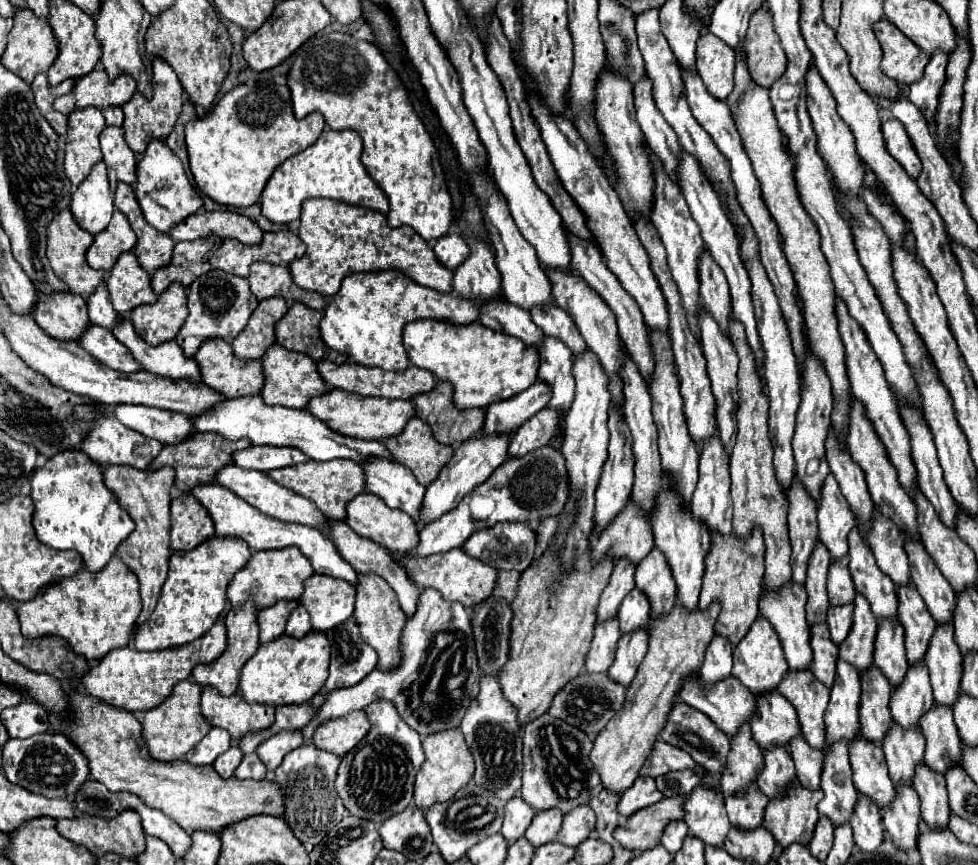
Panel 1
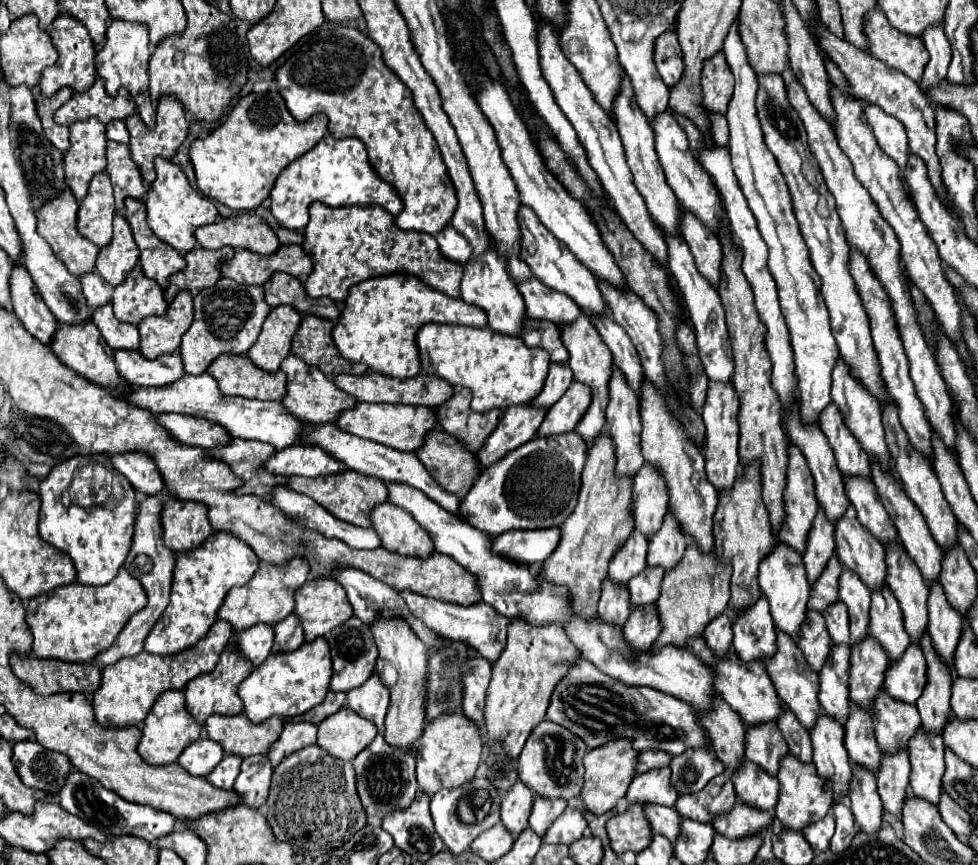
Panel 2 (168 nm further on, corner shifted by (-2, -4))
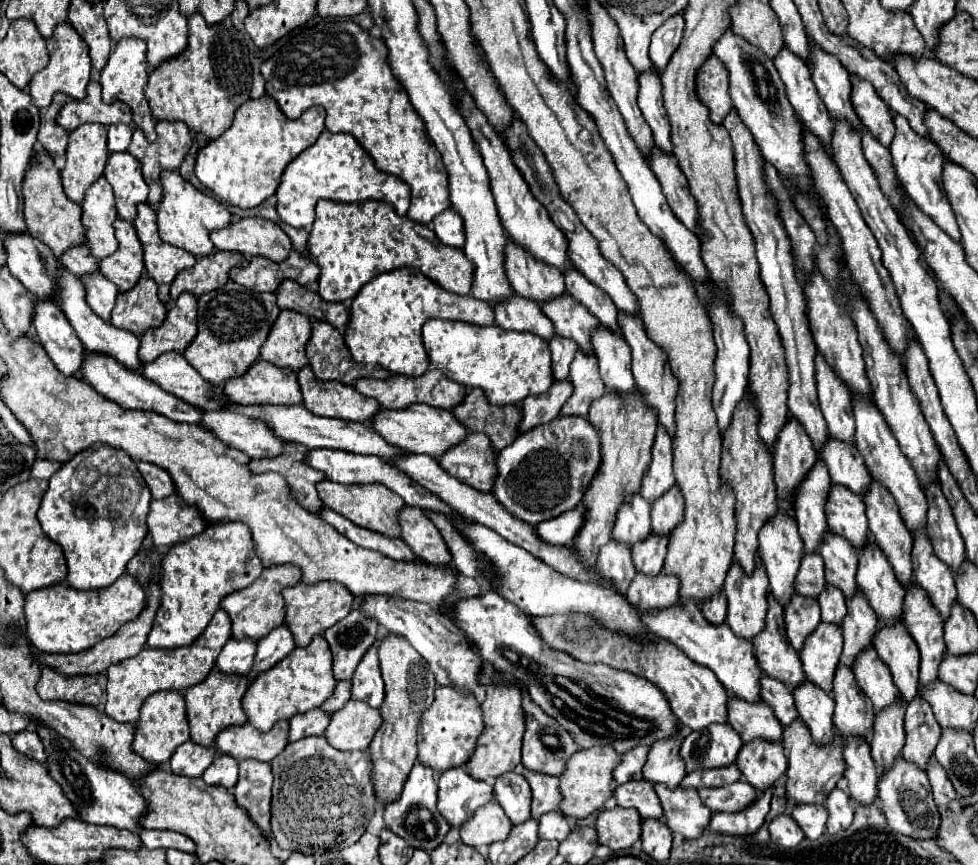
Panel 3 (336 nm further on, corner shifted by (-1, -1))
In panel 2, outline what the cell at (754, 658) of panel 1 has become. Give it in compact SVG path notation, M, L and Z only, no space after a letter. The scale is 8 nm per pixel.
M763 595L751 609L747 607L735 613L733 635L733 647L743 661L763 659L775 653L775 623Z

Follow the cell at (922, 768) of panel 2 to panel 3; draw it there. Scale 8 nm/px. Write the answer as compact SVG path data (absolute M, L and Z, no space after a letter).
M916 696L908 704L904 728L906 728L906 744L902 750L902 758L916 764L920 770L926 770L938 746L942 728L934 720L932 708L922 696Z

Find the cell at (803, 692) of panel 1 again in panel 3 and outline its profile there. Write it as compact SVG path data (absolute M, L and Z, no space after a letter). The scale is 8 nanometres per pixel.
M770 600L770 612L766 620L764 632L760 632L754 640L754 654L762 672L770 678L780 680L788 688L798 688L804 684L804 670L798 652L790 648L786 640L786 624L784 624L784 608Z

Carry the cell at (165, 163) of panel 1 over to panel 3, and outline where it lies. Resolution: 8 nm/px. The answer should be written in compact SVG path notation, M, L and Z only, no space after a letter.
M162 170L160 174L162 184L162 200L156 206L158 216L158 232L160 238L176 248L182 248L196 258L202 258L214 250L210 242L210 232L216 228L226 228L230 224L230 212L218 200L198 192L190 182L186 182L174 170Z

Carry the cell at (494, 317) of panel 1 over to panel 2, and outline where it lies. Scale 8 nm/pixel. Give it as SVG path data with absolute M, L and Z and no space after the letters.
M491 239L491 251L483 255L483 259L471 259L467 261L467 271L463 273L461 281L461 299L465 303L481 307L489 317L489 327L497 333L505 335L519 335L525 319L525 303L523 297L517 291L517 285L507 275L507 257L501 257L497 253L495 241Z

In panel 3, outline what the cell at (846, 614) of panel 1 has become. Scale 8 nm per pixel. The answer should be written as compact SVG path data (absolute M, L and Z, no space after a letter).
M826 586L826 592L822 592L822 596L818 596L818 604L822 608L822 622L826 624L842 624L844 616L846 616L846 600L842 596L842 592L838 592L838 588L834 586Z

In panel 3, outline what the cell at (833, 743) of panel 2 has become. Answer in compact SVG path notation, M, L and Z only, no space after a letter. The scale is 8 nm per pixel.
M802 684L794 692L796 708L802 722L808 726L816 746L826 746L834 740L834 698L822 692L816 684Z

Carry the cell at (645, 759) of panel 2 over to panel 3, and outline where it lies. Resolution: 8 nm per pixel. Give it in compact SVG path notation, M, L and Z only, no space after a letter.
M638 746L638 748L622 754L622 762L614 770L616 784L624 784L624 782L630 782L630 780L640 780L642 778L642 766L646 762L646 754L648 754L646 746Z

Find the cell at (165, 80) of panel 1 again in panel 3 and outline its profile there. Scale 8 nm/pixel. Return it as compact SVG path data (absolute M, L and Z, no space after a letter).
M158 120L156 122L156 134L158 134L158 140L156 142L148 142L146 136L142 134L140 128L134 130L134 136L132 136L132 142L128 146L128 152L142 164L142 172L144 172L144 180L150 188L150 194L148 194L148 202L150 204L156 204L160 198L162 198L162 190L160 190L160 170L178 170L178 166L182 164L184 156L188 154L190 146L192 146L192 134L190 134L190 128L186 128L184 122L176 120L176 122L168 122L168 120Z

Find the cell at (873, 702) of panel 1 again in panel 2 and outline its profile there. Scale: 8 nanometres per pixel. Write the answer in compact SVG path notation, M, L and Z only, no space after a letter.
M871 635L851 649L851 667L849 667L849 695L859 707L871 711L871 701L883 689L885 669L889 667L887 653L875 643Z

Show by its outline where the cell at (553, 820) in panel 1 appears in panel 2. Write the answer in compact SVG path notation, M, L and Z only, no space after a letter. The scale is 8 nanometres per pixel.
M539 795L533 801L533 811L529 817L529 827L543 837L549 825L565 811L567 801L565 799L539 799Z

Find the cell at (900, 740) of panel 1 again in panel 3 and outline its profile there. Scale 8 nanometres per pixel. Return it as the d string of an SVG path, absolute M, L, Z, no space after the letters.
M870 648L868 656L862 656L858 664L854 664L852 672L862 692L872 700L876 714L902 698L898 688L892 682L890 670L882 664L882 660L878 660L878 654L874 652L874 648Z

